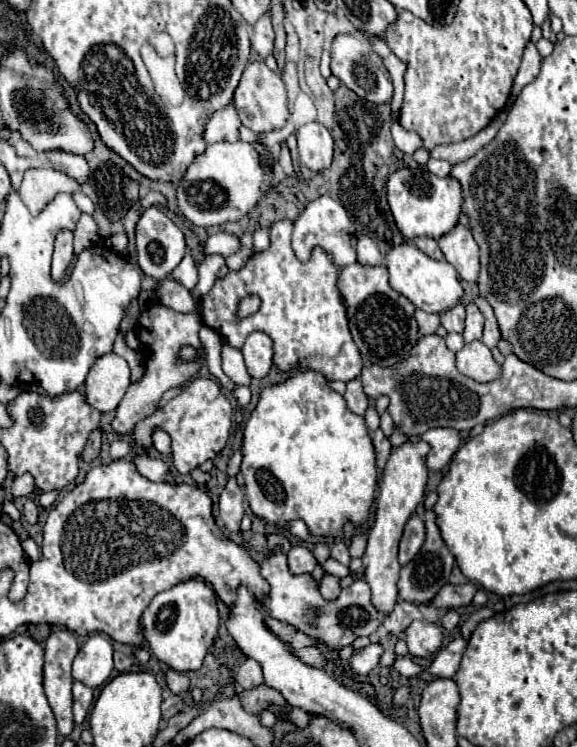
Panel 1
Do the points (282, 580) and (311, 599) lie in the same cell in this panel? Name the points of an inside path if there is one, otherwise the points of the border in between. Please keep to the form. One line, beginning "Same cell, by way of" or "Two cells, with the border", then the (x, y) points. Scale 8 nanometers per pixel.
Same cell, by way of (294, 591)

